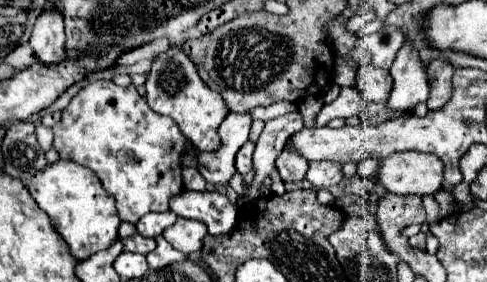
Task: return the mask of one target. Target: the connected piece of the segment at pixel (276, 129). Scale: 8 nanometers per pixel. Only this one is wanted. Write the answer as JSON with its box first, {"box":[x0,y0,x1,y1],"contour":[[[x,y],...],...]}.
{"box":[236,110,304,208],"contour":[[[298,110],[266,122],[266,126],[256,142],[256,150],[254,150],[254,178],[250,182],[250,192],[248,192],[248,196],[244,196],[236,202],[238,208],[260,196],[260,188],[262,188],[264,180],[270,178],[270,174],[276,166],[276,158],[286,146],[286,138],[290,138],[290,134],[296,134],[302,128],[304,128],[304,118]]]}

